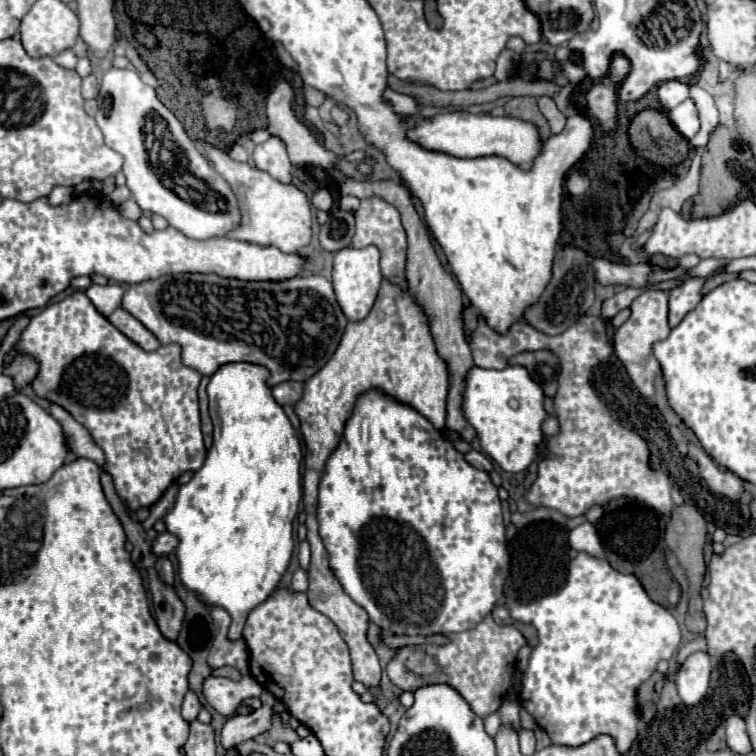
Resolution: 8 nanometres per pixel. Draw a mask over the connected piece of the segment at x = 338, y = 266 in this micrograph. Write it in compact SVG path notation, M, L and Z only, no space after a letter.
M366 246L366 248L346 248L334 254L334 266L332 266L332 284L334 292L338 298L338 304L342 306L342 312L350 322L364 320L366 314L370 312L378 288L382 284L382 272L380 272L380 250L376 246Z

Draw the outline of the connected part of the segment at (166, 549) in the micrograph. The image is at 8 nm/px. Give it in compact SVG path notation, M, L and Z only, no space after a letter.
M164 532L164 534L158 534L156 540L152 542L152 552L156 556L168 556L176 544L178 544L178 538L174 538L170 532Z

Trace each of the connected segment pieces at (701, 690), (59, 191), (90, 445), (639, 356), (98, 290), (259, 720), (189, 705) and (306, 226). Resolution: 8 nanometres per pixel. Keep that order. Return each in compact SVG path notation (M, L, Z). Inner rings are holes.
M694 652L686 658L686 662L682 664L676 676L678 696L686 706L698 704L708 694L710 672L712 672L712 664L706 652Z
M58 186L52 190L52 194L48 196L50 202L54 204L62 204L62 202L70 202L70 198L74 196L74 190L72 188L66 188L66 186Z
M50 404L50 412L60 422L62 430L64 430L64 436L68 440L68 450L74 452L80 458L90 458L90 460L94 460L96 464L102 466L104 464L104 454L94 444L94 440L86 432L86 428L82 424L78 424L70 414L66 414L66 410L62 410L60 406Z
M656 290L644 292L632 302L632 316L614 334L614 352L624 364L626 372L630 374L640 394L646 398L654 396L654 376L660 374L660 364L652 352L652 344L656 340L666 338L666 334L670 334L668 316L666 316L666 294Z
M92 284L86 290L86 296L92 300L92 304L96 306L96 310L104 316L110 316L116 308L120 308L122 304L122 296L124 296L124 288L118 284L108 284L108 286L98 286Z
M264 690L260 694L262 700L262 708L252 712L252 714L236 714L232 718L226 720L222 734L220 734L220 744L228 750L234 748L240 742L246 742L262 732L266 732L270 728L270 720L272 720L272 706L276 702L276 698Z
M188 690L186 696L184 696L184 702L182 702L182 718L186 722L192 722L192 720L196 720L196 716L198 716L200 710L202 710L202 704L200 704L198 694L192 692L192 690Z
M204 142L204 156L210 160L214 170L230 184L232 192L238 198L242 220L240 224L228 232L230 238L258 244L258 246L276 246L284 254L294 254L304 248L312 238L312 204L308 196L298 190L294 184L282 186L274 182L270 174L242 162L234 162L220 148Z

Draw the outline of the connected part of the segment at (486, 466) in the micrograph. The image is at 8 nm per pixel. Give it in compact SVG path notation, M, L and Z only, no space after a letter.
M470 450L470 452L466 452L466 454L464 454L464 460L466 460L470 466L478 468L478 470L486 470L486 472L490 472L490 470L492 470L492 462L490 462L482 452Z

